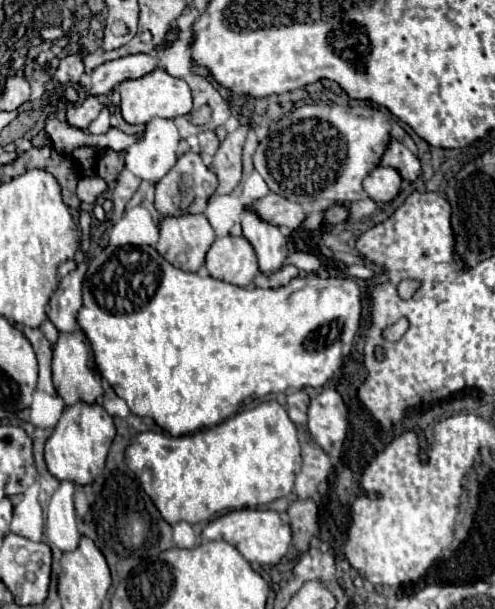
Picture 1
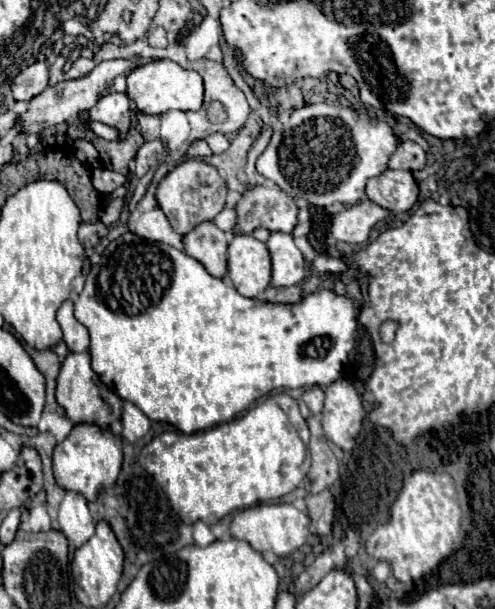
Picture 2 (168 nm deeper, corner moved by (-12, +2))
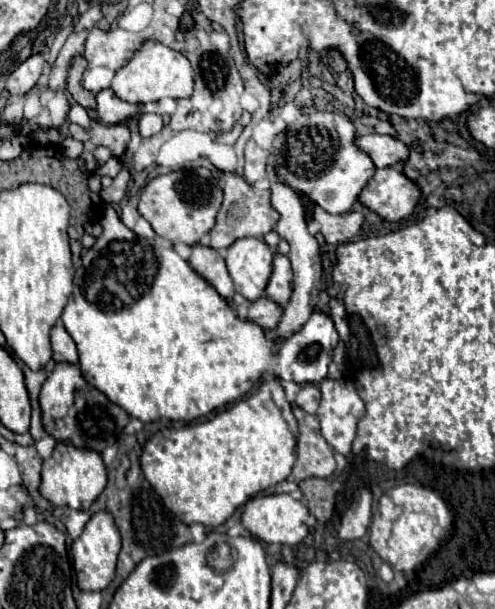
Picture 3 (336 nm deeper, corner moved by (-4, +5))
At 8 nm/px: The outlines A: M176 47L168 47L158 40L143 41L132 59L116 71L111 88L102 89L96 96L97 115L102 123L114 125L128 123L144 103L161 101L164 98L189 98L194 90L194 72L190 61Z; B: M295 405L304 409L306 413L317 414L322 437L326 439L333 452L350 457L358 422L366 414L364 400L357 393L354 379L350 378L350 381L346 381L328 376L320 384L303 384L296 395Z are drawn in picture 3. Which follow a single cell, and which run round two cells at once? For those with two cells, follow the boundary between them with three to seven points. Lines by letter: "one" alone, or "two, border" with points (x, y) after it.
A: two, border (111, 88), (123, 100), (139, 105)
B: two, border (319, 384), (320, 400), (316, 410), (317, 413)

